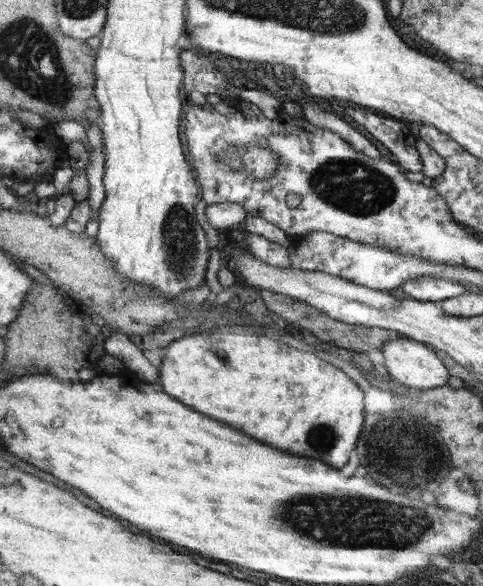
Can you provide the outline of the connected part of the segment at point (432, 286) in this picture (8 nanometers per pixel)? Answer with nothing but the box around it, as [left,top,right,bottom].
[399,276,467,303]

